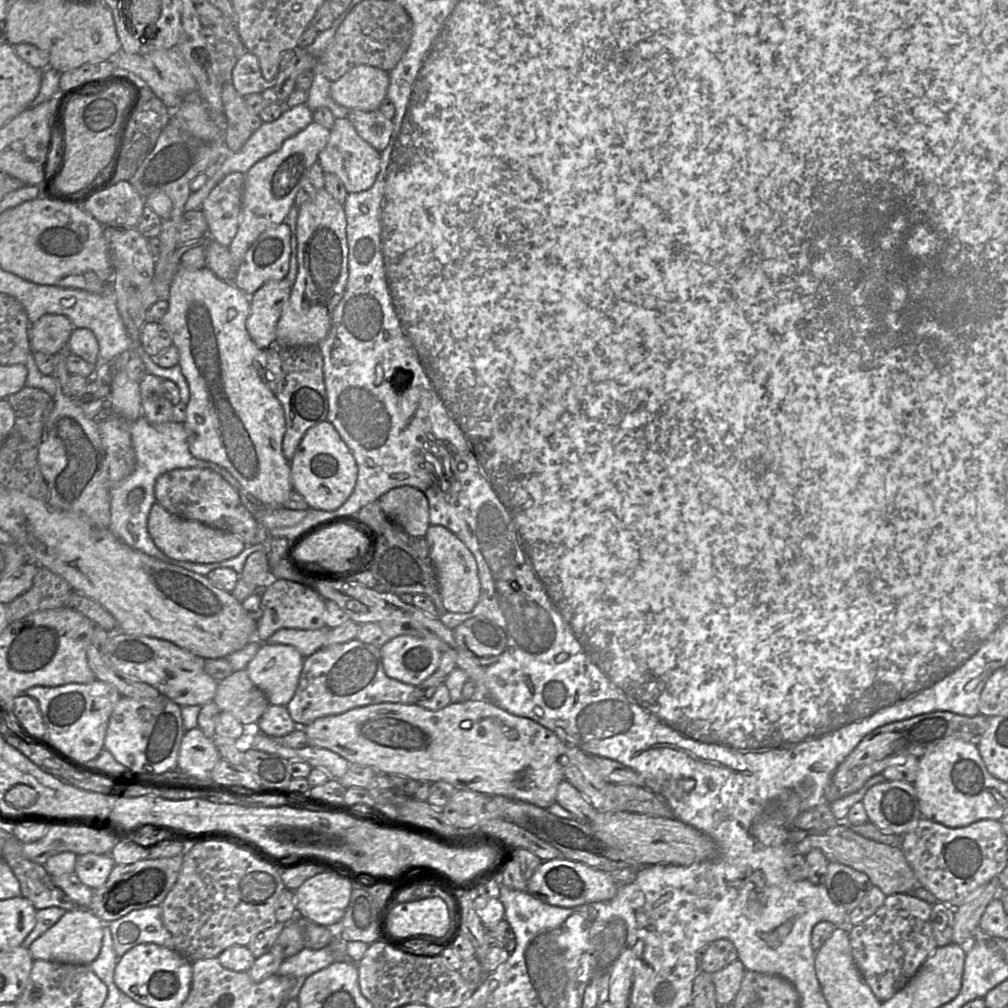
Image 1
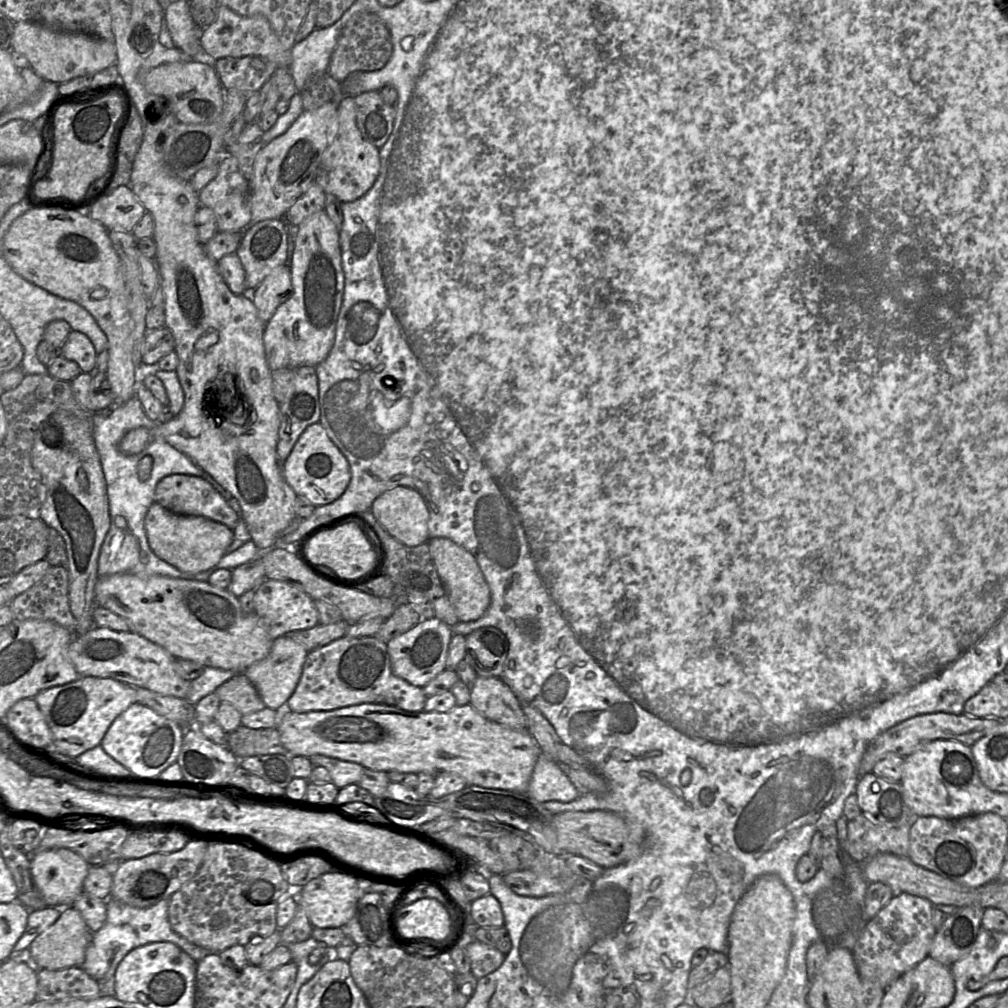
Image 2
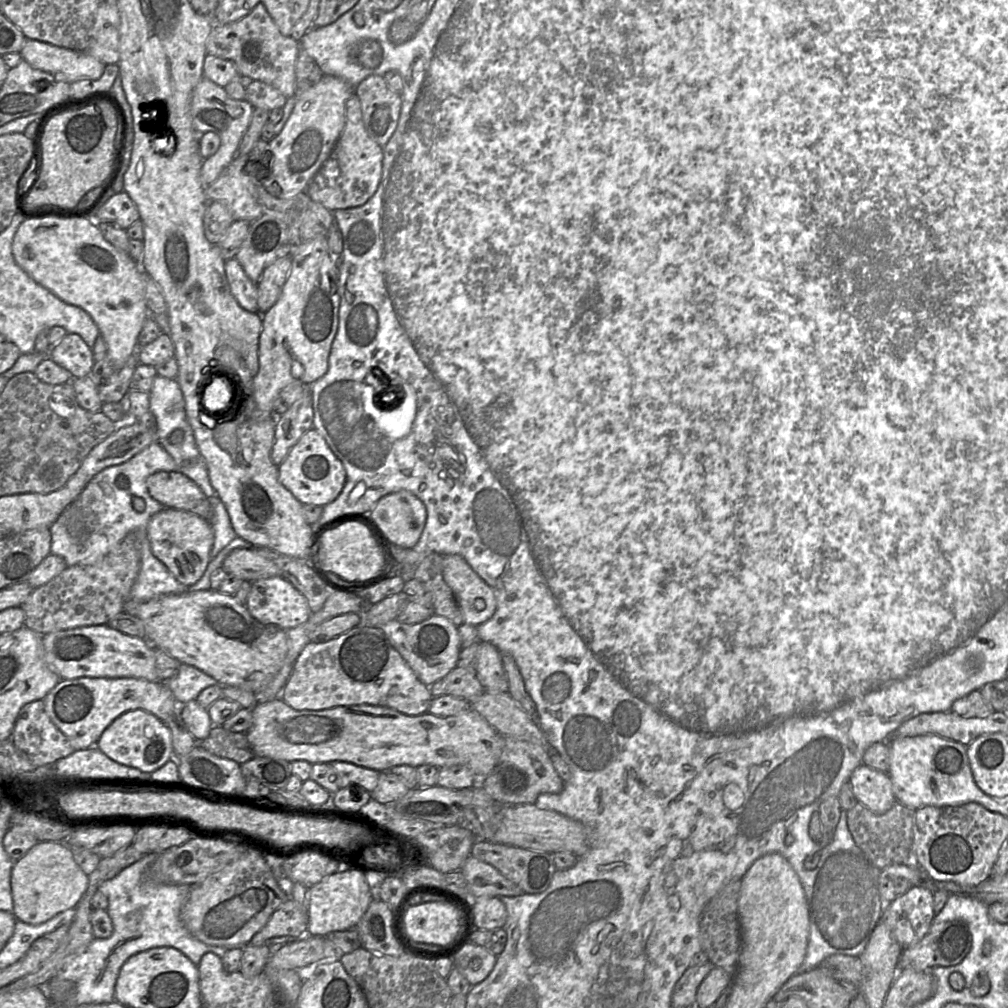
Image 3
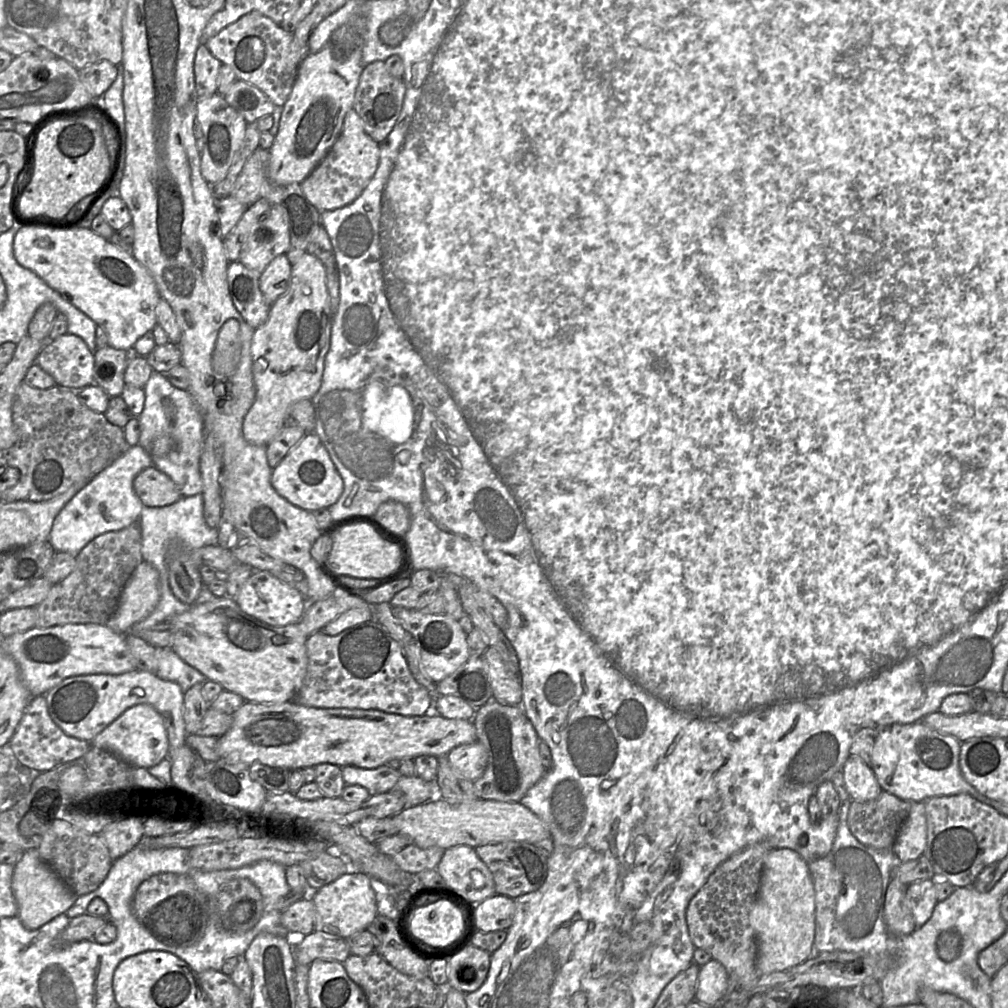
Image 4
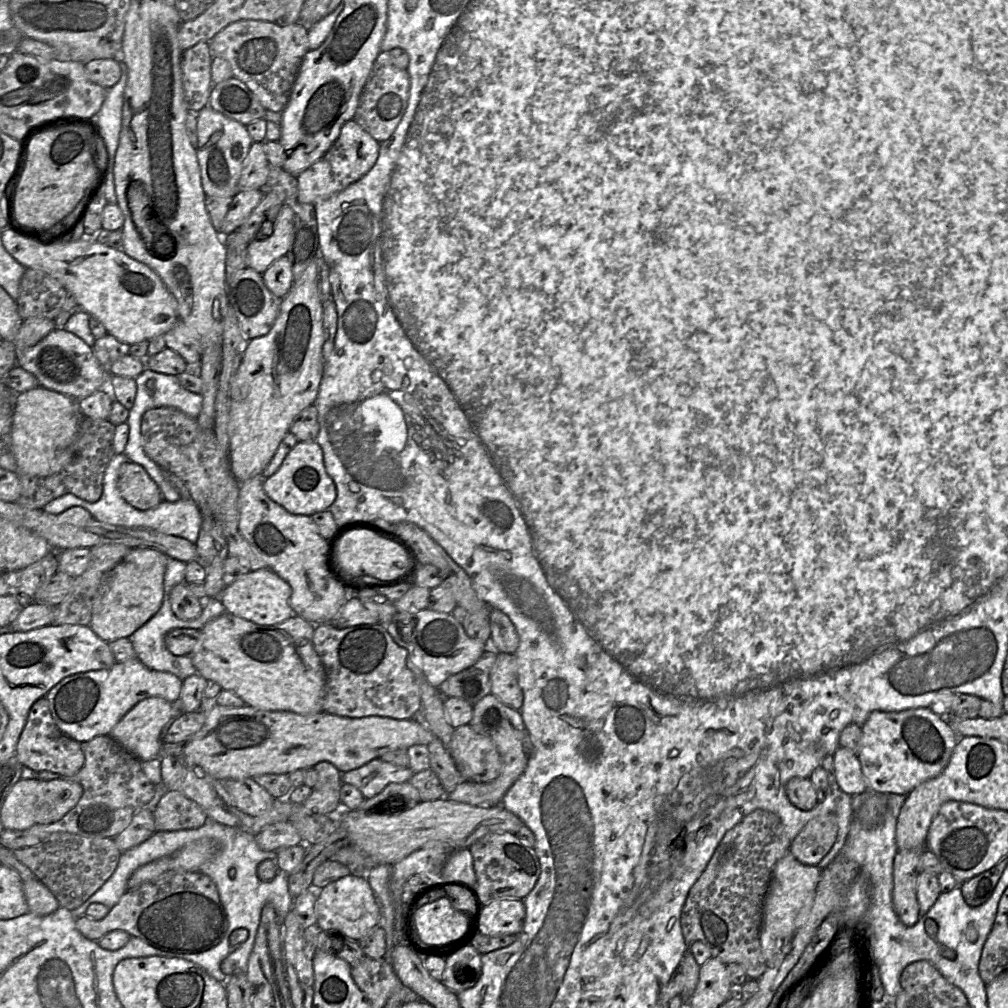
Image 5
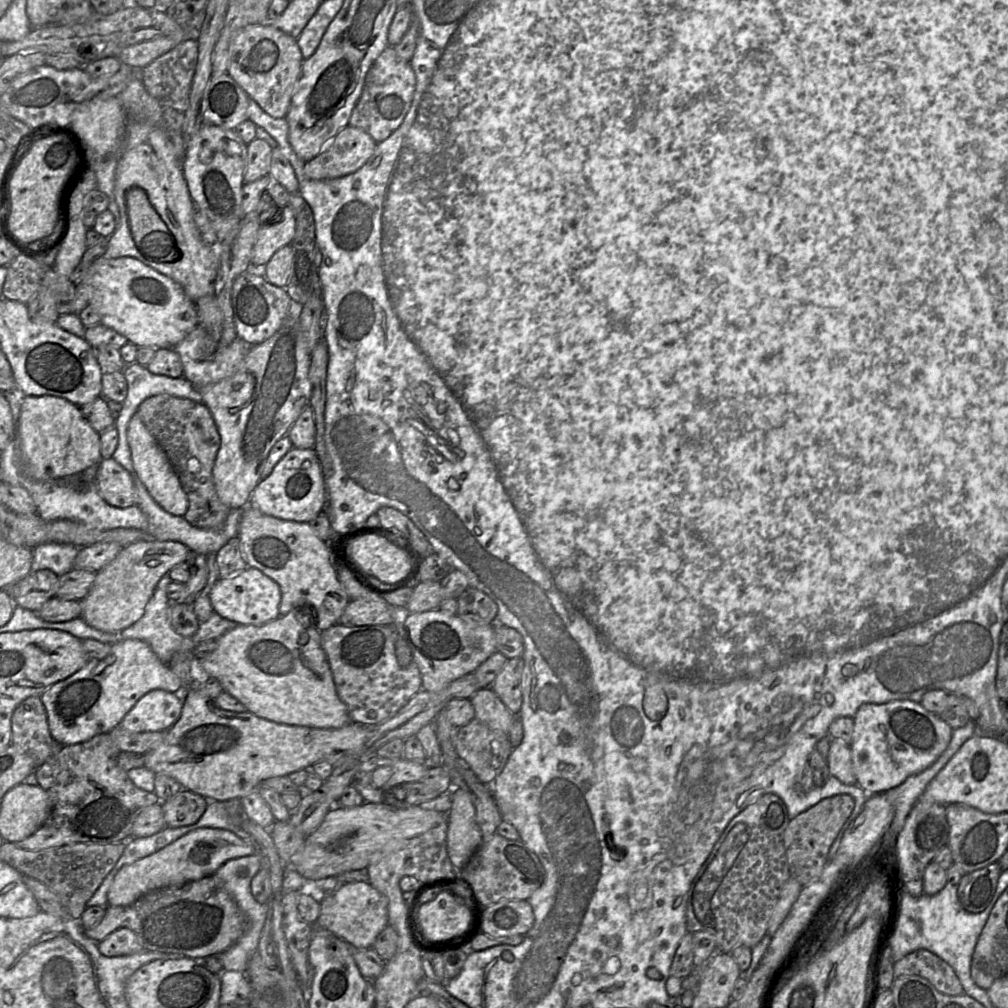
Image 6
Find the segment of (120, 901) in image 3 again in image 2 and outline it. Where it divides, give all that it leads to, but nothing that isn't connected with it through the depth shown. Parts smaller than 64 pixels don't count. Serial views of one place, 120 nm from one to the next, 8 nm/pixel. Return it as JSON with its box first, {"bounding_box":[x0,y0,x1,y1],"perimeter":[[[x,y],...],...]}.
{"bounding_box":[83,897,216,981],"perimeter":[[[109,897],[106,900],[106,921],[98,931],[91,934],[91,941],[86,948],[83,970],[97,981],[114,981],[114,974],[122,959],[134,948],[153,942],[171,942],[196,962],[205,956],[216,953],[195,945],[177,934],[168,920],[169,899],[163,899],[147,908],[137,908]]]}

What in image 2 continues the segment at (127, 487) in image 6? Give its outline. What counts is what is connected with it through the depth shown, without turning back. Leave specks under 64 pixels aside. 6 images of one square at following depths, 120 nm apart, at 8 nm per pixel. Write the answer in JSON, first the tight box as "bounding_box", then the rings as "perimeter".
{"bounding_box":[155,474,239,529],"perimeter":[[[170,474],[163,477],[155,488],[155,502],[165,509],[180,515],[203,516],[220,522],[230,529],[236,526],[239,516],[221,494],[200,476],[189,474]]]}

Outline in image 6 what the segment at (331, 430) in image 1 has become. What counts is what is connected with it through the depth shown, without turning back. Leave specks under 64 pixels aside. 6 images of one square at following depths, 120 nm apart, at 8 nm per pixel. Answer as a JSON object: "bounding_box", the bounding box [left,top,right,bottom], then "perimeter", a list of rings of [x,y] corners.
{"bounding_box":[249,448,327,523],"perimeter":[[[292,448],[274,467],[272,473],[260,480],[254,489],[249,506],[262,514],[281,520],[310,523],[327,505],[327,488],[314,449]]]}

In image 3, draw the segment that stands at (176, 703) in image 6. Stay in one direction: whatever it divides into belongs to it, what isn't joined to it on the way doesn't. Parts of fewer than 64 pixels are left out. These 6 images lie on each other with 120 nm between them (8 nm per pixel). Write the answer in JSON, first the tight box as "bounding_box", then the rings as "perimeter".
{"bounding_box":[95,709,174,773],"perimeter":[[[142,709],[118,716],[102,733],[95,745],[111,760],[122,765],[152,773],[174,758],[169,727],[155,715]]]}

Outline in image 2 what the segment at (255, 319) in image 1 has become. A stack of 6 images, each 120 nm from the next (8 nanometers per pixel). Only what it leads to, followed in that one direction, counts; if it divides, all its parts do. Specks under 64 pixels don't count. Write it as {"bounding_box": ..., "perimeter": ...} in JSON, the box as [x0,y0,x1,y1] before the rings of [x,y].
{"bounding_box":[250,265,292,323],"perimeter":[[[289,265],[276,268],[252,291],[250,298],[257,308],[259,317],[267,323],[278,306],[292,294],[291,271]]]}

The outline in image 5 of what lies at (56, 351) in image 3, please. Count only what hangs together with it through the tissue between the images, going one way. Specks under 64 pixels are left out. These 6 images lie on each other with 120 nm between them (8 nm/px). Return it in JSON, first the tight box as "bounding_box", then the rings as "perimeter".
{"bounding_box":[17,328,107,400],"perimeter":[[[55,328],[25,353],[19,352],[17,366],[34,375],[40,387],[79,400],[107,387],[107,377],[92,348],[71,332]]]}

